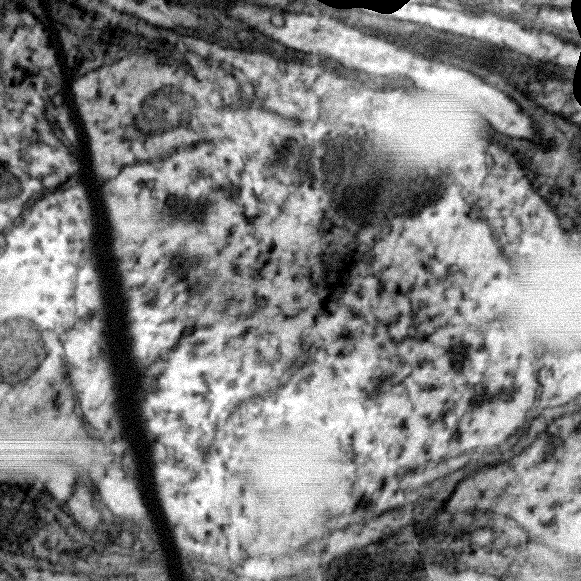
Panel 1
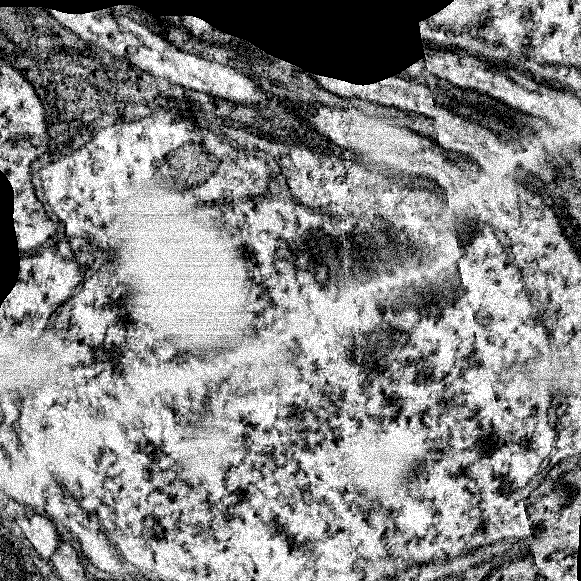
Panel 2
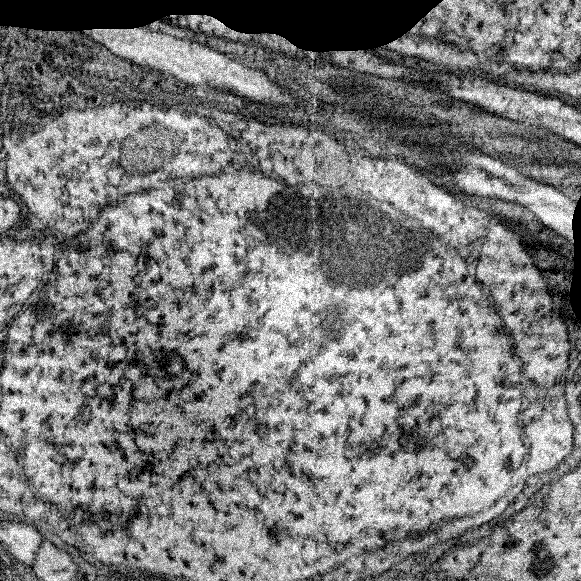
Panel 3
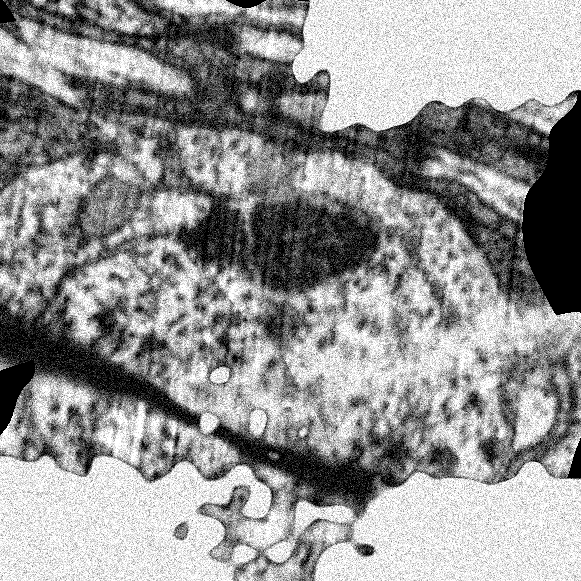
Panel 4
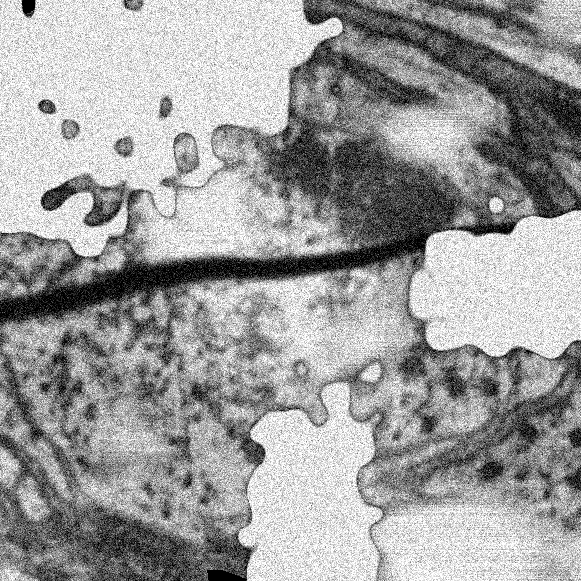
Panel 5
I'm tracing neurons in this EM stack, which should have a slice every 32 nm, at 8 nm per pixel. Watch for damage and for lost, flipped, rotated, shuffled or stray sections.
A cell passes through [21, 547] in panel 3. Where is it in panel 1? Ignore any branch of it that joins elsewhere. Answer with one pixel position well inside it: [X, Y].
[61, 480]

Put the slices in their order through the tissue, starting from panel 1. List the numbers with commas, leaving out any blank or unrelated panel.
1, 2, 5, 4, 3

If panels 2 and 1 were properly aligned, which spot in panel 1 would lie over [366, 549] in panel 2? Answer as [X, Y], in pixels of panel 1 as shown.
[336, 498]

